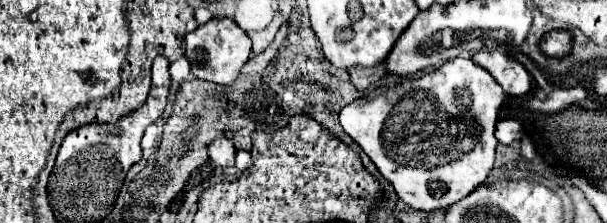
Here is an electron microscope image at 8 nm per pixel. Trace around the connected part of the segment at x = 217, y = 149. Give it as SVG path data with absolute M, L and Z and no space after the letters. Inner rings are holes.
M220 137L220 139L214 139L210 145L208 145L208 155L210 159L220 165L220 167L230 167L234 165L234 155L236 155L236 149L234 149L234 143L226 137Z

